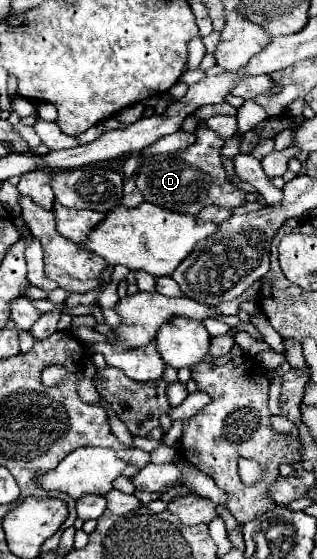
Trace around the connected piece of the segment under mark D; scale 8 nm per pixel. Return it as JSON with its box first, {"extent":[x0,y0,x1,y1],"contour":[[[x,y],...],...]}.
{"extent":[136,123,244,215],"contour":[[[202,123],[198,125],[196,135],[198,135],[196,143],[190,145],[188,149],[182,149],[178,157],[160,157],[160,155],[148,159],[142,157],[136,173],[136,187],[140,189],[140,193],[148,203],[154,203],[158,207],[182,215],[196,215],[208,205],[216,205],[224,209],[240,207],[244,203],[244,193],[226,181],[222,167],[220,149],[224,141]]]}

